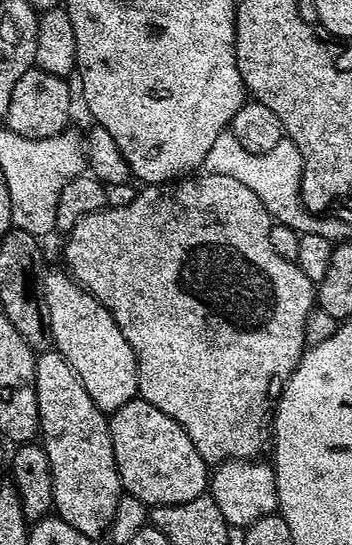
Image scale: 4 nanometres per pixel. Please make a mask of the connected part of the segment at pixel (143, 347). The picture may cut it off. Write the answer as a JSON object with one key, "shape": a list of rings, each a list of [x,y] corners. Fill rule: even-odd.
{"shape":[[[200,174],[197,177],[184,177],[168,183],[153,183],[136,190],[133,201],[124,207],[107,207],[97,213],[89,213],[73,230],[66,232],[67,244],[63,247],[63,259],[66,270],[72,279],[85,288],[117,321],[121,333],[125,333],[125,341],[135,354],[139,370],[138,398],[149,401],[149,405],[157,405],[161,413],[173,417],[185,429],[189,441],[193,441],[193,449],[201,453],[208,465],[218,465],[228,461],[255,461],[263,450],[268,450],[273,439],[275,409],[282,395],[287,380],[295,372],[303,359],[307,343],[306,319],[317,303],[317,287],[305,273],[301,273],[298,263],[285,261],[285,257],[277,257],[273,245],[269,241],[269,229],[273,222],[271,214],[261,205],[257,193],[253,189],[241,185],[241,181],[233,181],[233,177]]]}

